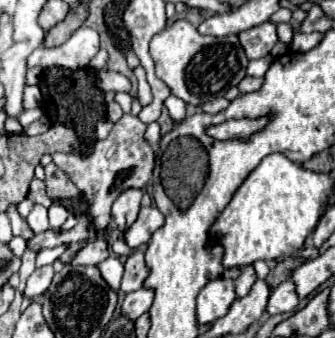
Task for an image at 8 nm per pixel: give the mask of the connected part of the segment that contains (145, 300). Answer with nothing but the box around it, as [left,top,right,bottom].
[122,289,154,321]

